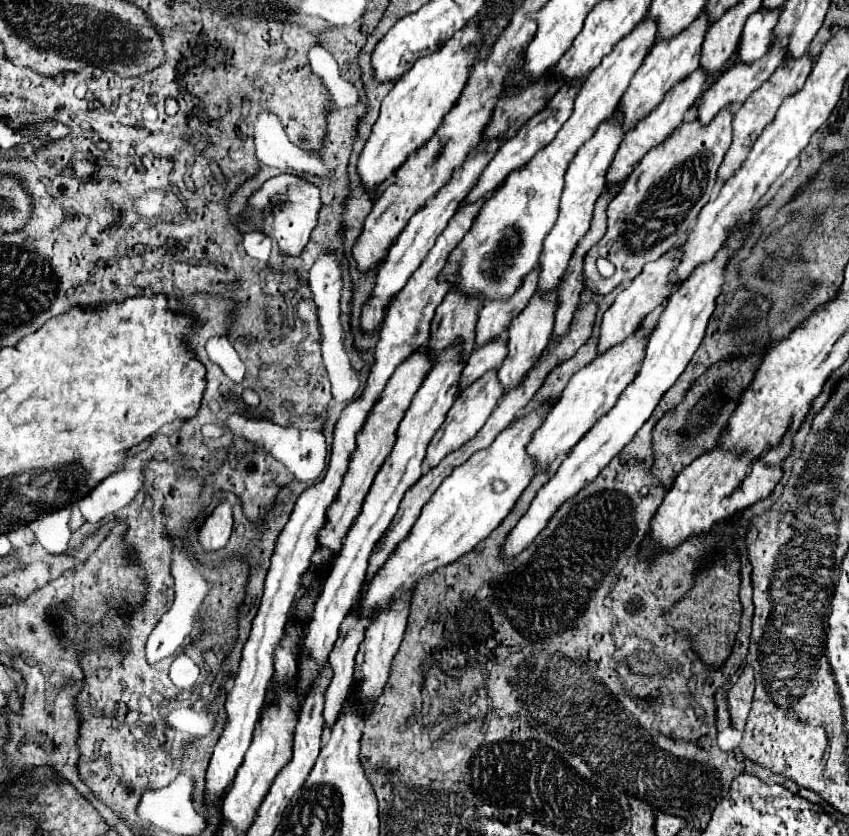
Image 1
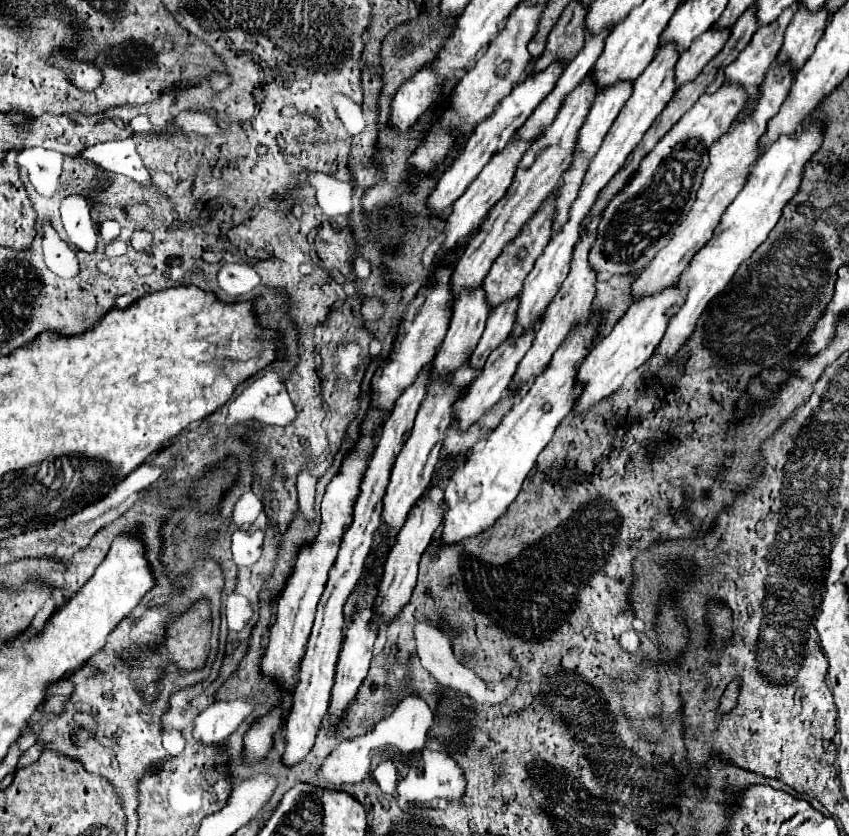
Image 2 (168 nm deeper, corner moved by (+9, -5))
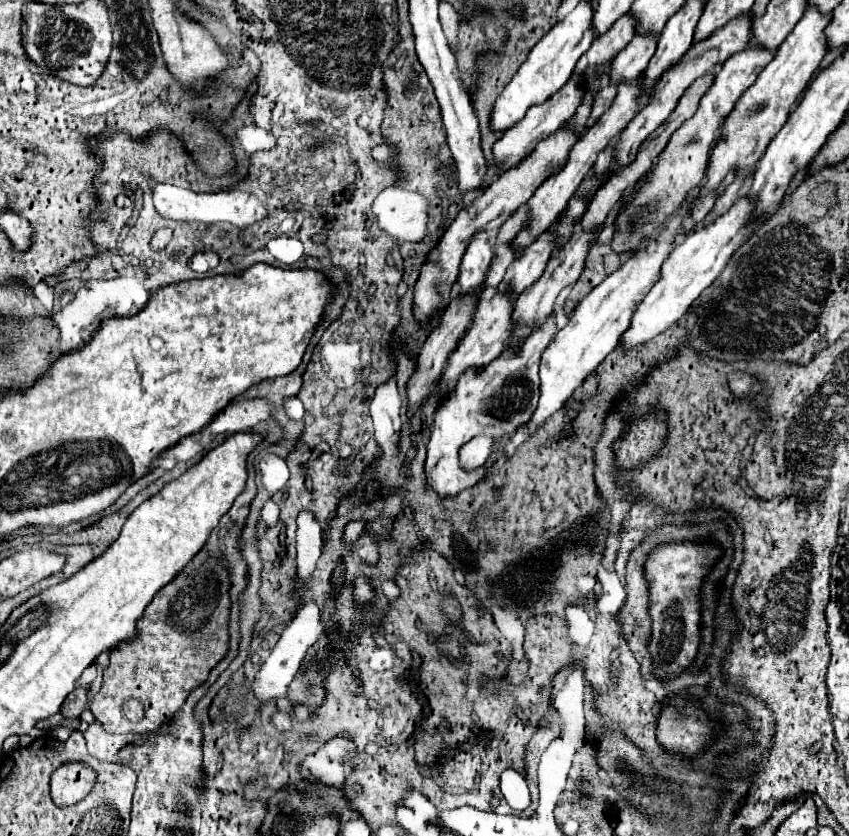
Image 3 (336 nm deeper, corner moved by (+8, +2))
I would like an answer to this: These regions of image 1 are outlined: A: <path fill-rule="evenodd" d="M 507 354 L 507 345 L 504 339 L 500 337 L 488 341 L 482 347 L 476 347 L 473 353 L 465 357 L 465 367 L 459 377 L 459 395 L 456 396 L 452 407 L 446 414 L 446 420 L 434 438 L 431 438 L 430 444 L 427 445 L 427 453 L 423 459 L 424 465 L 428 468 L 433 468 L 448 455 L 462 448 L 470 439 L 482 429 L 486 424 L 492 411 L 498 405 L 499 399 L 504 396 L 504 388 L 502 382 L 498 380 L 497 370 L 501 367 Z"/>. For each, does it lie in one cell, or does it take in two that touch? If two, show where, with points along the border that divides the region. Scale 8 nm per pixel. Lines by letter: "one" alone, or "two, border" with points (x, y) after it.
A: two, border (496, 370), (489, 369), (460, 390)

